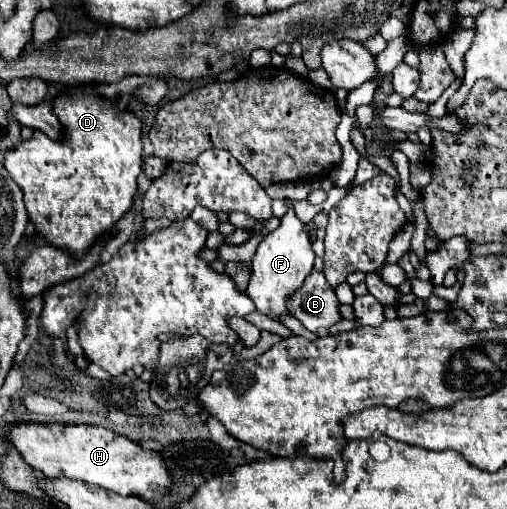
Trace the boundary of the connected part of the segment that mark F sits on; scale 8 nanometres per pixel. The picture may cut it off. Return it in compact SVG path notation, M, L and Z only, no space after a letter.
M288 209L288 213L280 221L282 221L280 227L268 233L258 245L256 255L252 259L250 283L246 289L246 295L252 297L256 311L274 321L282 319L284 315L292 315L288 313L288 301L292 299L292 293L296 293L296 289L304 285L314 265L314 251L310 247L306 225L296 217L292 209Z

